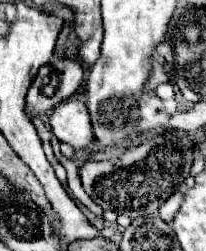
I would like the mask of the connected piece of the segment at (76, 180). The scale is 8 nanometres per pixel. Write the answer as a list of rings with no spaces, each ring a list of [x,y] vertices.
[[[51,132],[51,134],[52,134],[52,136],[53,136],[53,140],[52,140],[52,149],[53,149],[53,152],[54,152],[54,154],[55,154],[55,156],[58,158],[58,160],[59,160],[59,162],[64,166],[64,168],[66,169],[66,173],[67,173],[67,186],[68,186],[68,188],[69,188],[69,190],[70,190],[70,192],[73,194],[73,196],[74,196],[74,198],[76,198],[76,199],[78,199],[83,205],[85,205],[91,212],[93,212],[95,215],[97,215],[98,217],[100,217],[100,218],[102,218],[102,215],[103,215],[103,210],[102,210],[102,208],[100,208],[100,206],[98,206],[87,194],[86,194],[86,192],[84,191],[84,189],[83,189],[83,187],[82,187],[82,183],[81,183],[81,180],[80,180],[80,176],[79,176],[79,173],[78,173],[78,168],[77,168],[77,166],[73,163],[73,161],[72,160],[68,160],[67,158],[64,158],[64,156],[62,156],[62,154],[61,154],[61,152],[60,152],[60,141],[58,140],[58,139],[56,139],[55,137],[54,137],[54,135],[53,135],[53,133]]]

